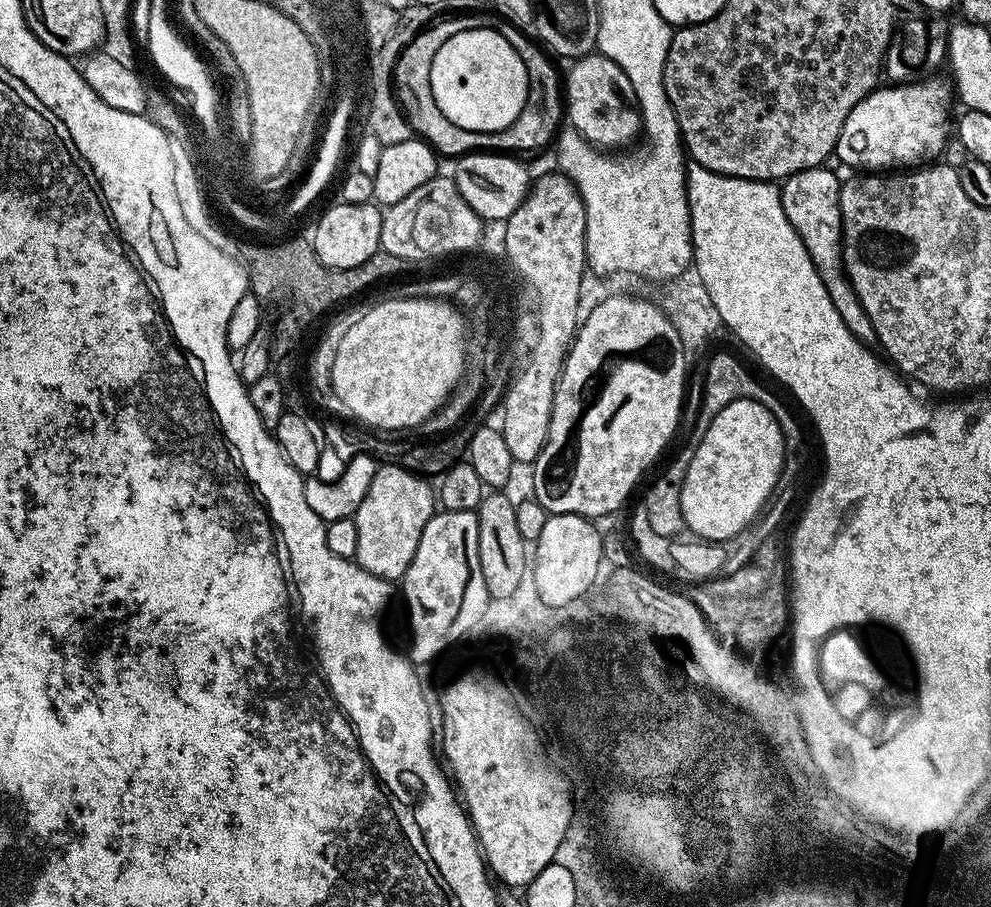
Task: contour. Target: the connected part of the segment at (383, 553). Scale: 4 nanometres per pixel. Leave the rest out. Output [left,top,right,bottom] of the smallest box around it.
[354,463,434,582]

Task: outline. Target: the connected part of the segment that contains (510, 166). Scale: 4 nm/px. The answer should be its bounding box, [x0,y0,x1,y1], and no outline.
[452,153,532,221]

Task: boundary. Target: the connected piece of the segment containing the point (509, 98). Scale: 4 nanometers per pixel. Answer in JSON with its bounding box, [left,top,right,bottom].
[430,27,527,132]

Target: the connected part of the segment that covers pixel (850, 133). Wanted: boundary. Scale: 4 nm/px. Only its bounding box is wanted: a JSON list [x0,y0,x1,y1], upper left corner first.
[835,78,954,174]

